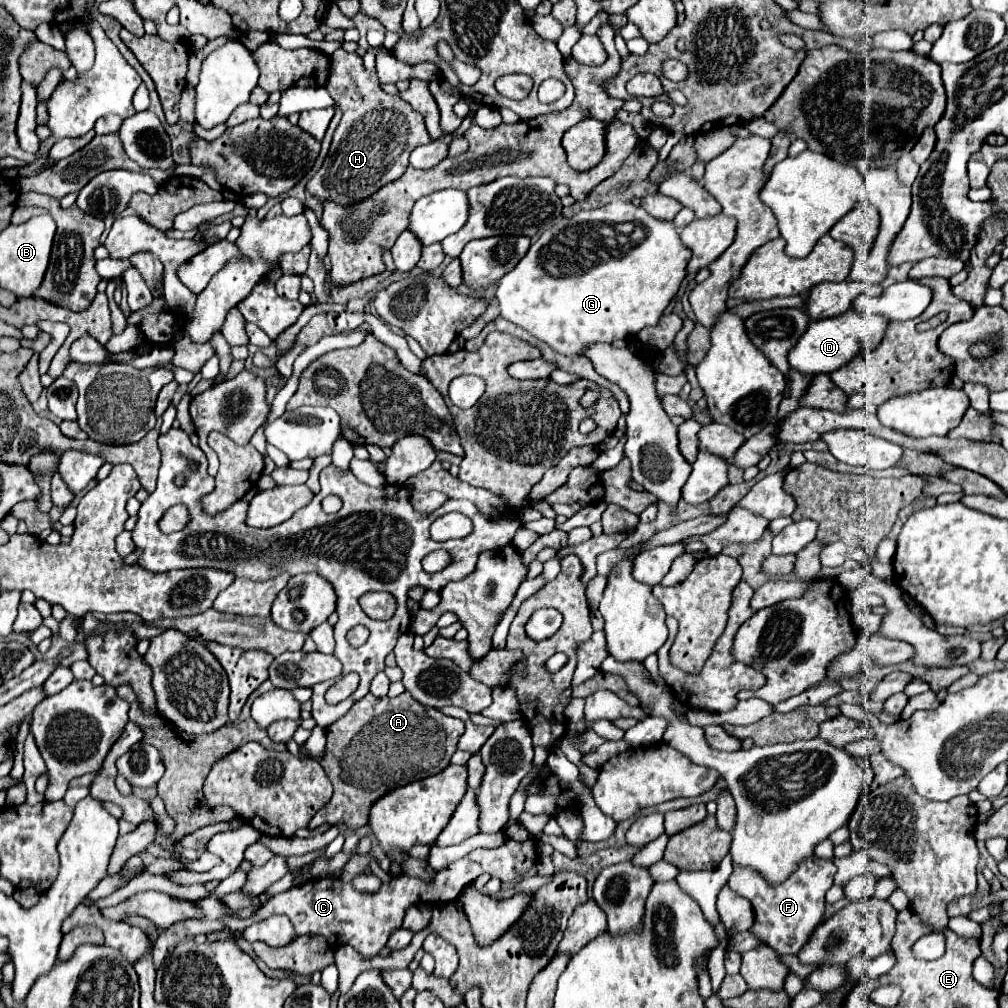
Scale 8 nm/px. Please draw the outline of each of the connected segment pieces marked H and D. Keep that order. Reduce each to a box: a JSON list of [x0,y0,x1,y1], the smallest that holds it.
[[306,47,430,205],[788,311,888,375]]

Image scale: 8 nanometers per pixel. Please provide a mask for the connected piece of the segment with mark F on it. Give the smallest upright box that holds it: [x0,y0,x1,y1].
[728,855,836,955]

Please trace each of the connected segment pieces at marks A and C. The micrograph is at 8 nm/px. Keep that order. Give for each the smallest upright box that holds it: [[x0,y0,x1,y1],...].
[[308,693,464,829],[222,839,538,957]]

